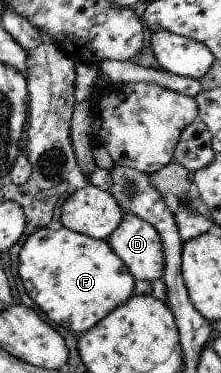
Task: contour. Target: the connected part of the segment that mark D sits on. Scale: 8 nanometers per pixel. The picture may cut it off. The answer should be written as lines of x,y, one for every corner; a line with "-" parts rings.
125,212
121,224
109,236
107,242
113,252
117,254
117,257
131,272
135,281
153,282
153,280
163,278
166,266
165,252
157,230
149,222
143,221
135,214

